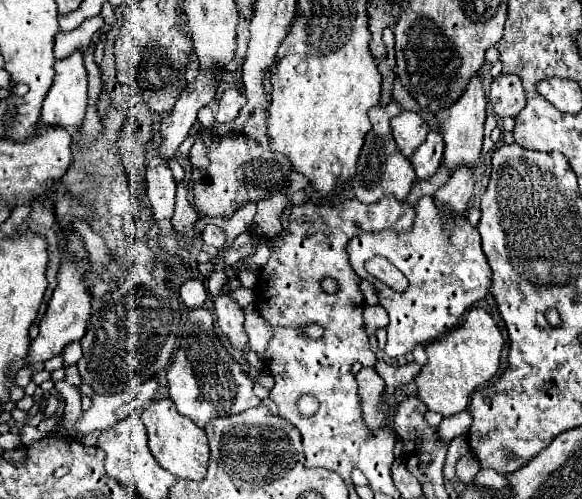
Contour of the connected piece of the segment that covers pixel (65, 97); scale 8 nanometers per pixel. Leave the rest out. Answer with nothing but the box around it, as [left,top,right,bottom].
[41,54,87,130]

